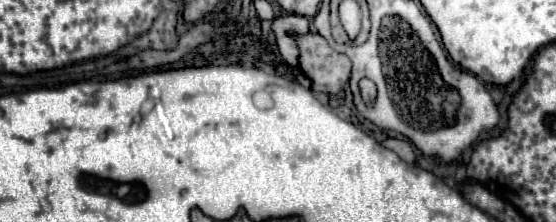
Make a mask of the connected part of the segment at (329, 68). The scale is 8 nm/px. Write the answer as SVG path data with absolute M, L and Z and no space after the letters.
M317 31L299 37L297 47L299 69L311 81L311 91L327 95L343 91L351 73L351 61L347 55L335 53Z

